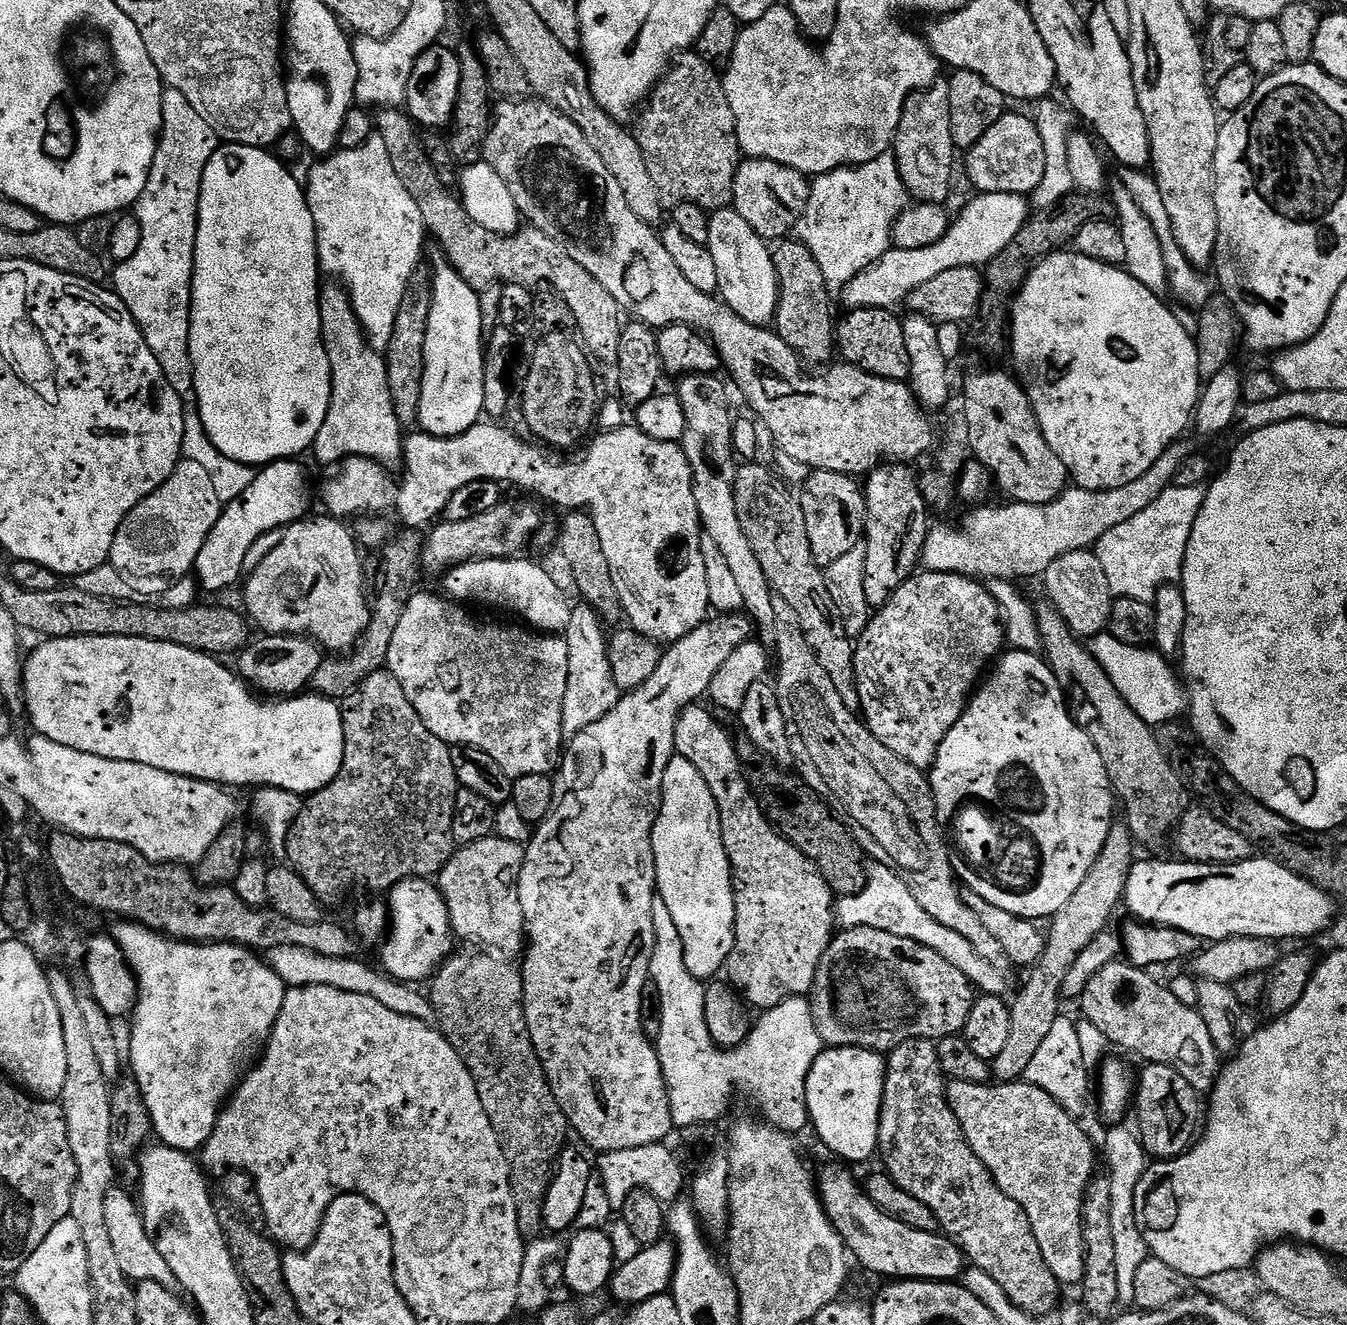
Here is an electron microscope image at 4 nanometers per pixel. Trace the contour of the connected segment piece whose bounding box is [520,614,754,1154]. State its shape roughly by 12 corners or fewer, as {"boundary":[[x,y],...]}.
{"boundary":[[716,614],[574,738],[524,848],[528,1019],[599,1154],[674,1132],[642,1030],[676,720]]}

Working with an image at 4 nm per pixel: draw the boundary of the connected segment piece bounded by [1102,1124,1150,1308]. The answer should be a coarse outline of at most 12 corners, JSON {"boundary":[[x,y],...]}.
{"boundary":[[1113,1125],[1102,1144],[1119,1305],[1150,1255],[1134,1193],[1150,1166],[1139,1135]]}

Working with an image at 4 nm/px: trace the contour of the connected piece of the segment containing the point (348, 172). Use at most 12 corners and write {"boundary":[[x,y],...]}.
{"boundary":[[391,166],[309,169],[320,271],[387,353],[426,229]]}

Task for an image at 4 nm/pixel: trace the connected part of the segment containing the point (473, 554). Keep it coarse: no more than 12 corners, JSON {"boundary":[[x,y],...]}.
{"boundary":[[501,502],[427,533],[419,567],[436,578],[507,560],[540,528],[532,504]]}

